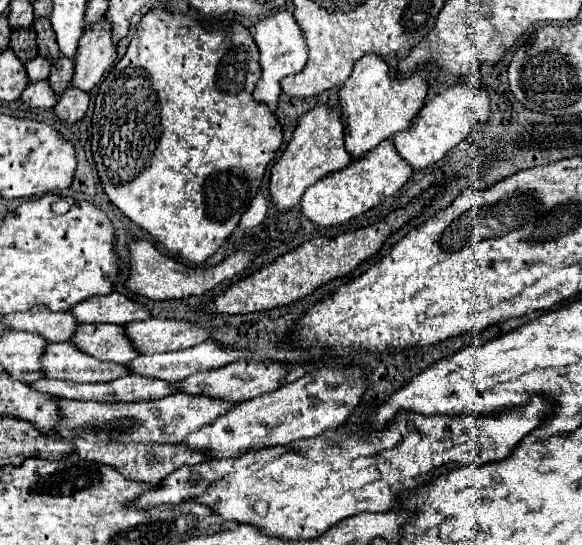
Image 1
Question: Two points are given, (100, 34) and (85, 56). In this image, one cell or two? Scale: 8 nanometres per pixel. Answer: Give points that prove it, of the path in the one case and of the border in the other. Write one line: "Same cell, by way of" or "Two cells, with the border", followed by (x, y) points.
Same cell, by way of (93, 37), (89, 48)

